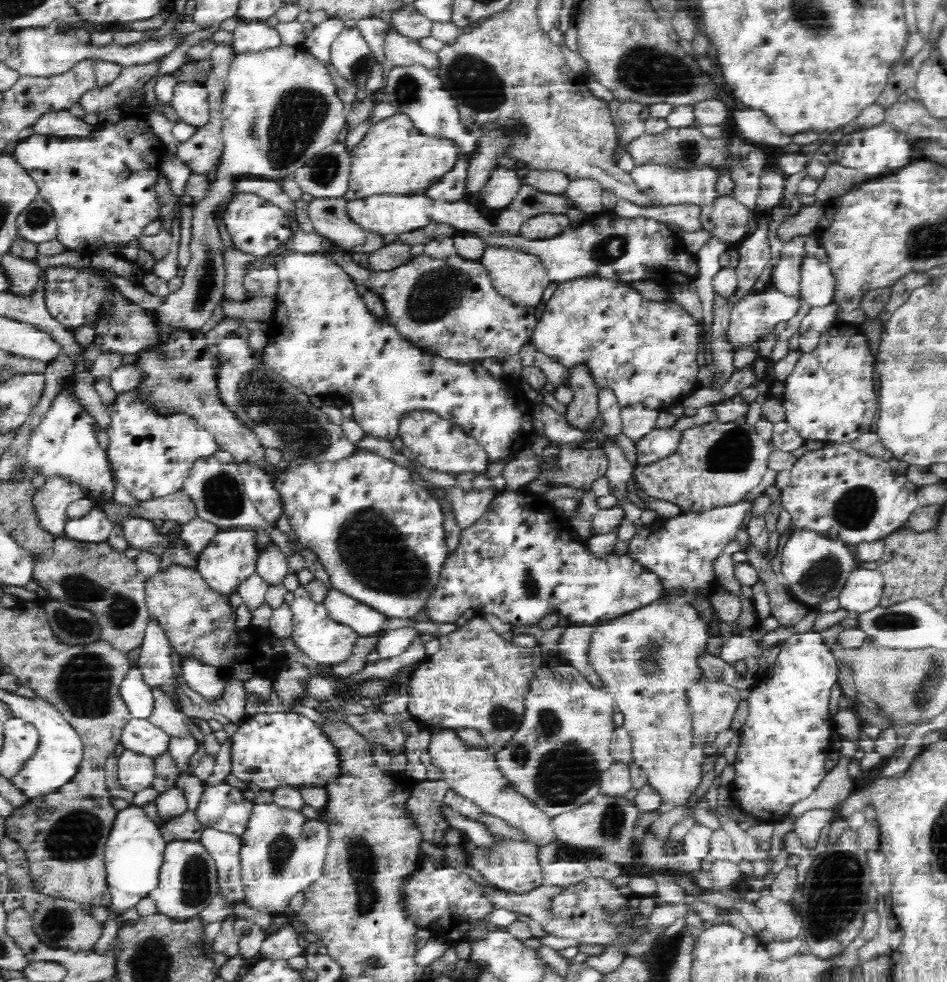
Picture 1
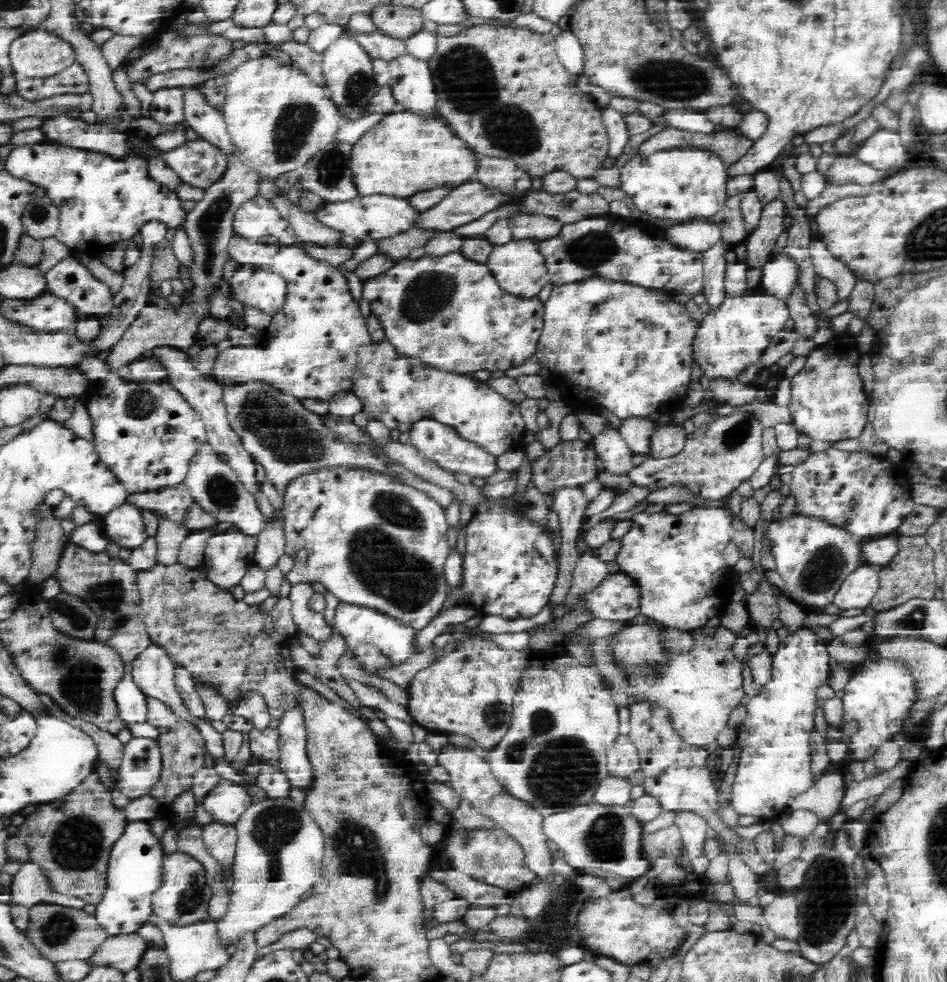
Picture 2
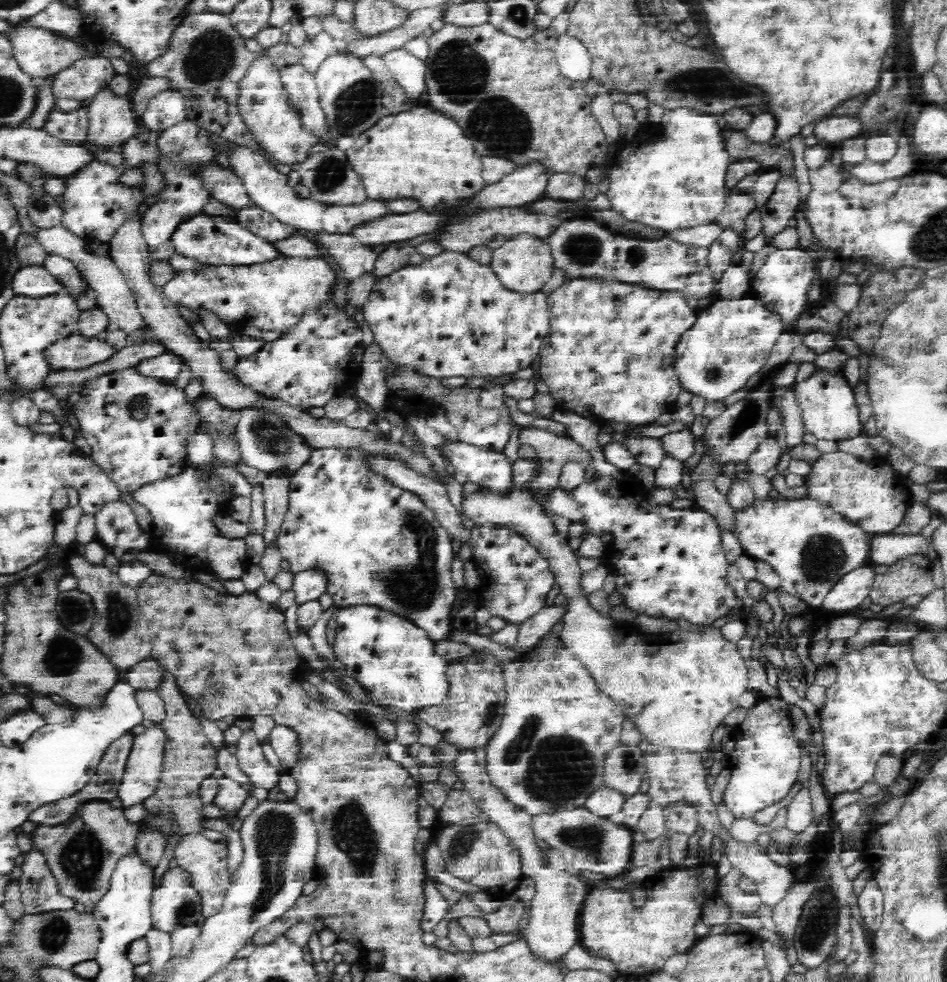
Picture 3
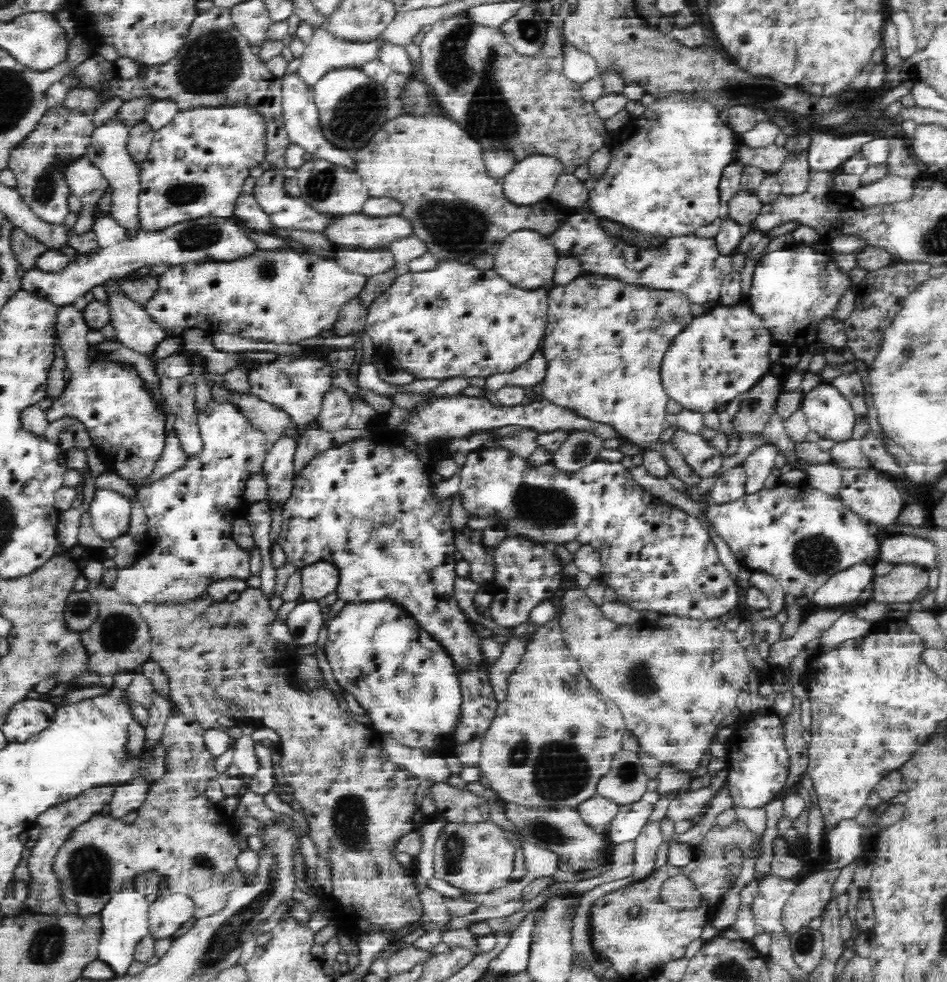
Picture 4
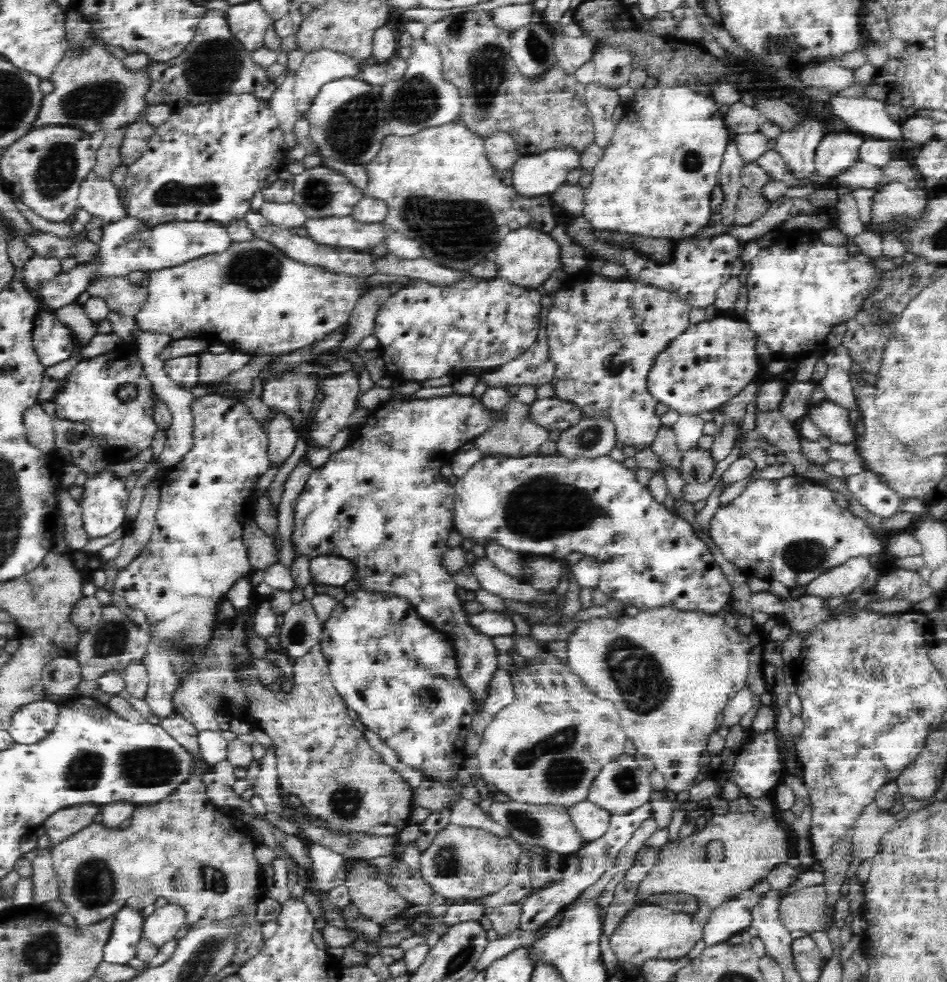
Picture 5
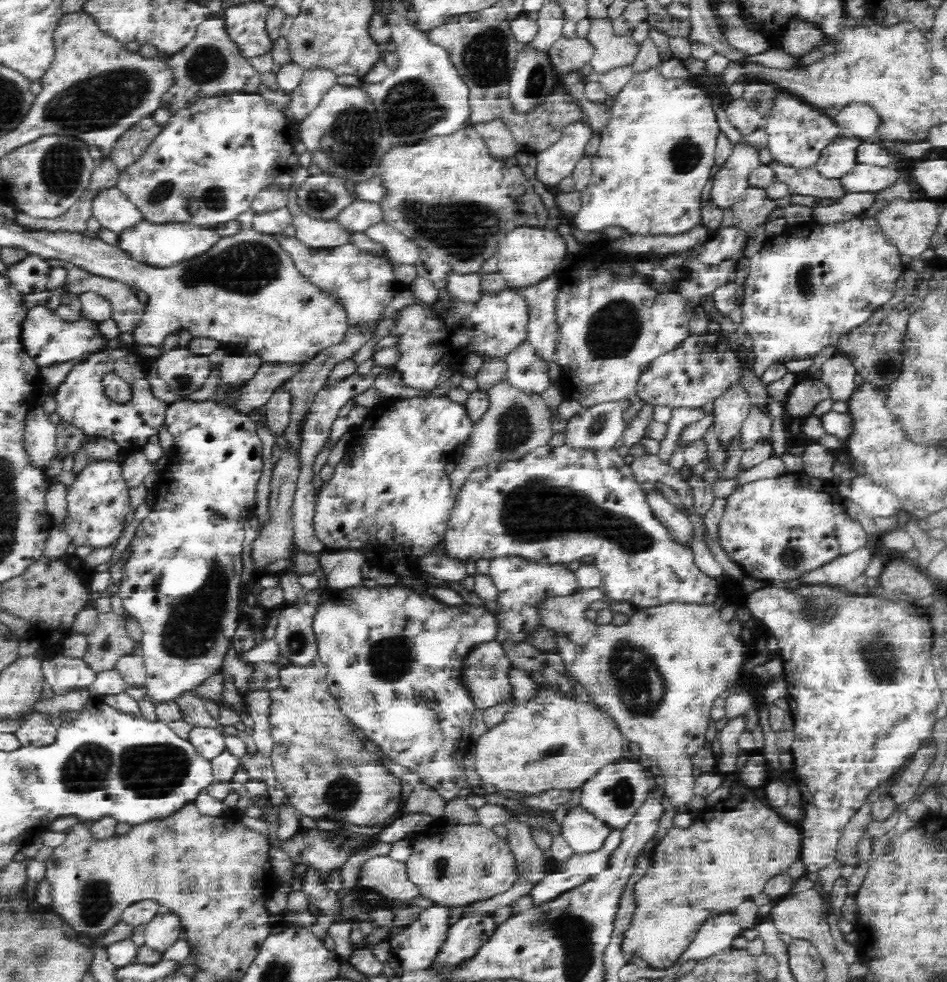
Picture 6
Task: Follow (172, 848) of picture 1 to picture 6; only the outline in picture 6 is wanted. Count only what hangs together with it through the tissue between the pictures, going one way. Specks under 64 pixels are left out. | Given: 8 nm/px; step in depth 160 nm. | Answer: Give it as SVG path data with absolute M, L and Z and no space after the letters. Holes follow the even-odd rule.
M174 913L158 914L144 928L145 945L158 954L166 954L182 931L180 919Z

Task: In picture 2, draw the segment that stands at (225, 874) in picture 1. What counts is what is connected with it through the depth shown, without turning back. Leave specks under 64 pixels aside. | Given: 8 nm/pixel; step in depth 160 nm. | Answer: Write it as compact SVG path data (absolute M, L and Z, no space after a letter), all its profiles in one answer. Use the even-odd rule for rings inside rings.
M212 822L207 826L203 826L201 834L206 844L207 850L212 854L212 857L223 867L224 880L225 874L233 870L233 862L235 858L237 833L234 825L224 825L220 822Z

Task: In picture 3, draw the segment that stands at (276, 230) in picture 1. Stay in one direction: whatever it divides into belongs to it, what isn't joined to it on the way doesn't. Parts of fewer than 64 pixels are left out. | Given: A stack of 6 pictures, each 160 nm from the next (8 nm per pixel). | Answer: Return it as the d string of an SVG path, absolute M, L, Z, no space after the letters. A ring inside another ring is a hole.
M250 204L244 210L236 211L233 219L269 243L296 234L296 230L278 222L271 214L260 210L255 204Z

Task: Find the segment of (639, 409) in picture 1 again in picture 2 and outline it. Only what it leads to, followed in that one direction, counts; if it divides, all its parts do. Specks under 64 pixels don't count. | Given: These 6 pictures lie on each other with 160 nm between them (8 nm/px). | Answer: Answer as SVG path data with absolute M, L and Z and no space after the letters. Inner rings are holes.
M631 417L622 421L618 431L633 454L640 454L644 458L652 458L650 444L651 436L655 429L655 422L648 421L646 418Z

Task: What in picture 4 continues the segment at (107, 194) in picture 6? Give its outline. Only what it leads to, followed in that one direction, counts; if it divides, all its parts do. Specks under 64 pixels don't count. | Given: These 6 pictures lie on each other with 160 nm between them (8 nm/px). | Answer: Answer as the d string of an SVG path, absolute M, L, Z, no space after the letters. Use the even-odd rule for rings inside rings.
M87 156L72 162L68 168L64 168L64 175L66 175L66 182L72 194L82 203L77 222L72 227L75 234L81 235L90 230L93 224L93 214L106 188L109 188L109 182Z

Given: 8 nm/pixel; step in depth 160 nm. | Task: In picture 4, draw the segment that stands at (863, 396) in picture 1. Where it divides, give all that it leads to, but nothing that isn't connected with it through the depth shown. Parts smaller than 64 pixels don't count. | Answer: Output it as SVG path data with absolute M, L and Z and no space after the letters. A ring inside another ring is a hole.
M832 384L819 385L804 394L801 409L811 431L835 443L852 438L856 414Z

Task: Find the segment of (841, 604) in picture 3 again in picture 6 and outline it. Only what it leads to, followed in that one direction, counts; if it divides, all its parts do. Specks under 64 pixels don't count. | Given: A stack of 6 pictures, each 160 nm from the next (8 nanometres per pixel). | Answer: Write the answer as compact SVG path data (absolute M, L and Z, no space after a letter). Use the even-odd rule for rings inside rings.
M864 545L801 574L799 580L802 585L848 585L864 573L872 557L870 550Z

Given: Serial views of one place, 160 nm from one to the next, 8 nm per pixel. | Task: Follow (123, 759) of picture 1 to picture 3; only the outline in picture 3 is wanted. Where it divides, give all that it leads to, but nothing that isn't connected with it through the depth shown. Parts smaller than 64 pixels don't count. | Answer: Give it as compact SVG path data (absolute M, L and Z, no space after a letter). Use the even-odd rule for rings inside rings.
M146 723L146 730L136 735L128 762L125 766L117 796L122 800L122 808L130 808L136 804L143 804L144 799L152 796L156 790L165 753L166 735L160 723Z

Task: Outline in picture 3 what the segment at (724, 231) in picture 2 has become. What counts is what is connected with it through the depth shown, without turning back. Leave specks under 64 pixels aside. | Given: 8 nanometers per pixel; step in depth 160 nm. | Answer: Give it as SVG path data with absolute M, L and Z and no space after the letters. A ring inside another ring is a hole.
M728 193L724 210L715 218L723 229L730 228L742 233L745 229L745 220L759 207L750 193Z

